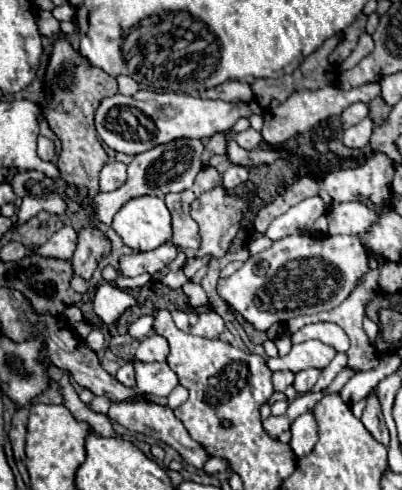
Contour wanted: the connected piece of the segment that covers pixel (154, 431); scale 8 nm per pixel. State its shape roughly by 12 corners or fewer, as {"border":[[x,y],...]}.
{"border":[[112,403],[108,417],[176,449],[202,469],[210,459],[170,407]]}

